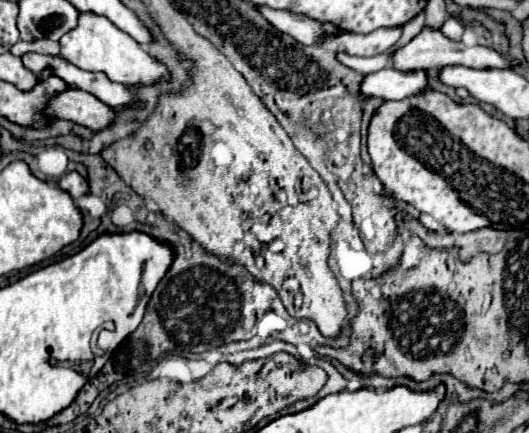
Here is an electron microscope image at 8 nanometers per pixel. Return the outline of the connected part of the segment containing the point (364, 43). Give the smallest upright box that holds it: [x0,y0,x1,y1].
[324,27,401,57]

